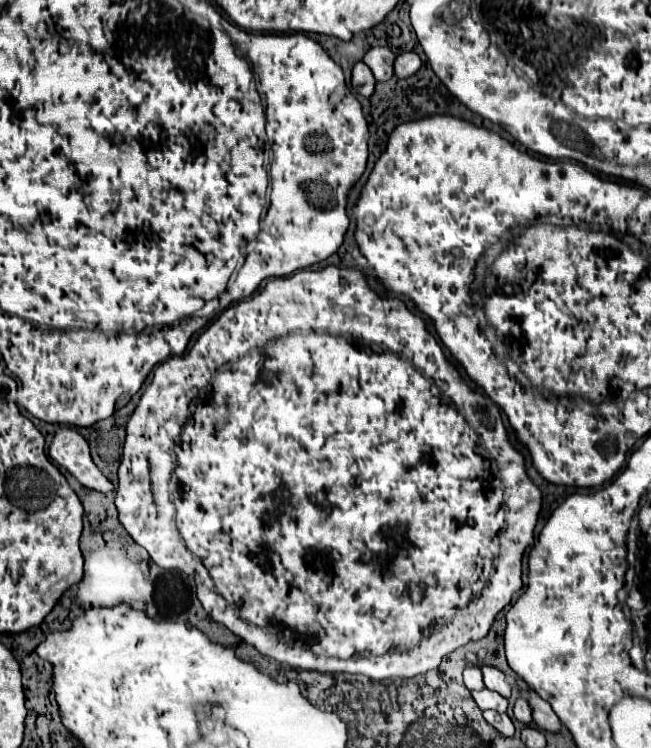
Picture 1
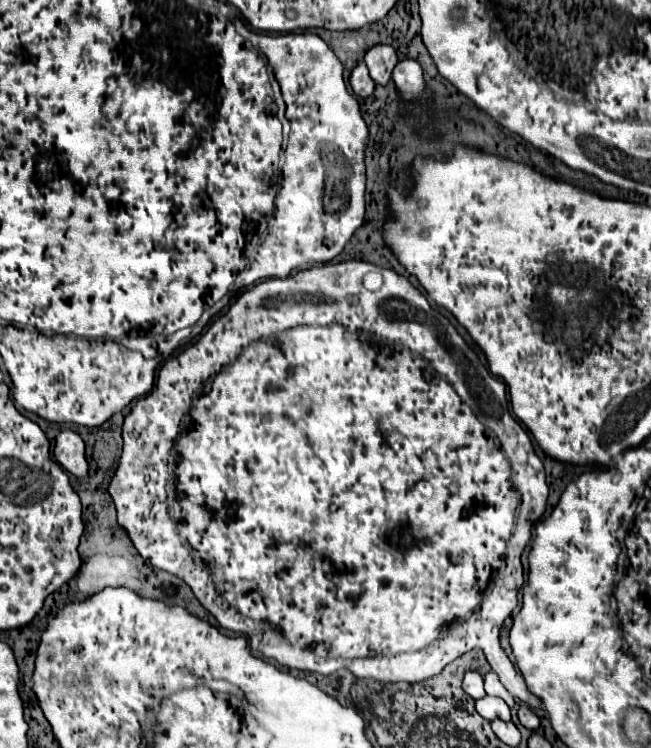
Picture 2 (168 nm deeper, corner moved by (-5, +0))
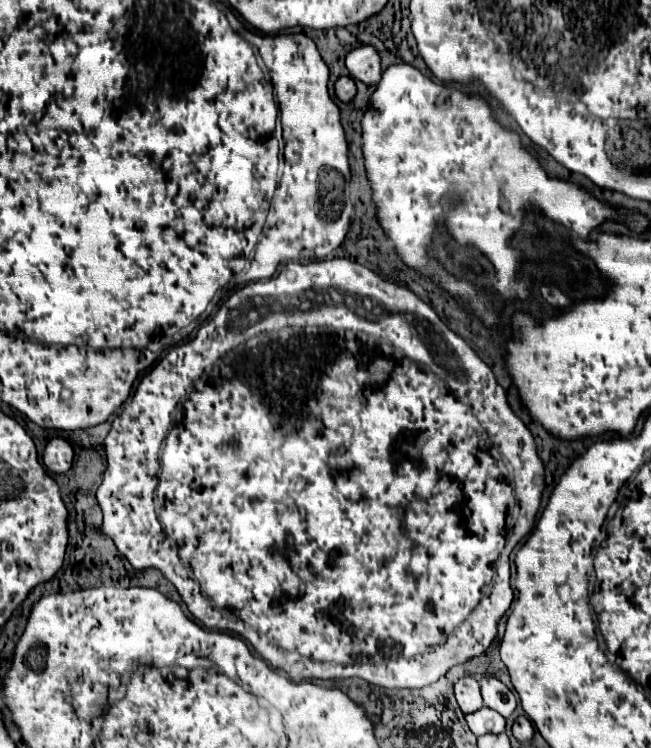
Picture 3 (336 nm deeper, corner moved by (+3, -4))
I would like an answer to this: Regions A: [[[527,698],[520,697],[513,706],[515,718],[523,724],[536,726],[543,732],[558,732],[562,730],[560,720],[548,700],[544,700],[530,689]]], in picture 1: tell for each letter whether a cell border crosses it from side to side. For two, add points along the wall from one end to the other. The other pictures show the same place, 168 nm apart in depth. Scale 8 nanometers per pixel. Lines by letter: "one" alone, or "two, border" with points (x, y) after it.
A: two, border (526, 698), (527, 705), (531, 710), (533, 724)

